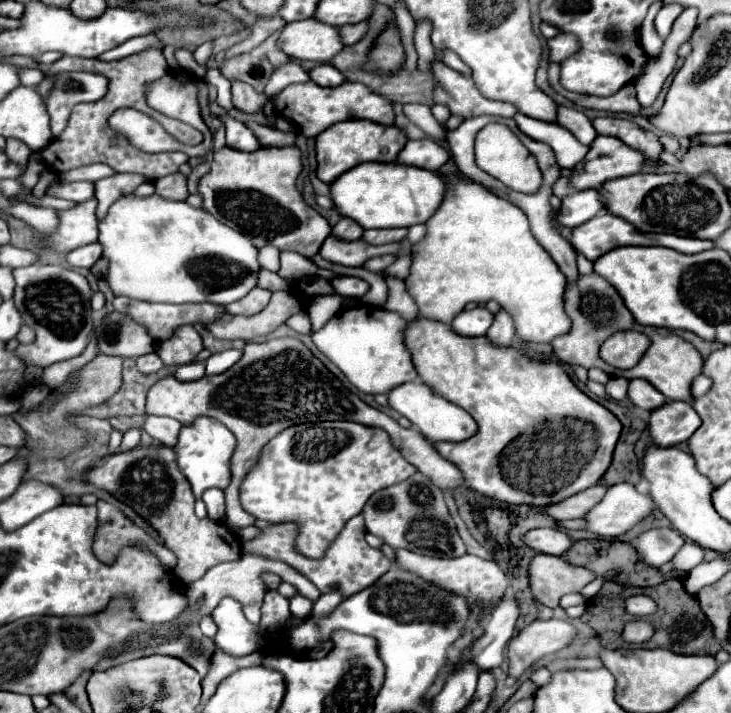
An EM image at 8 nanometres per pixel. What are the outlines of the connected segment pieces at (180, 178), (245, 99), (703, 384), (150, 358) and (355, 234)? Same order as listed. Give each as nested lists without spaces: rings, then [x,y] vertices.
[[[169,174],[155,180],[155,192],[165,200],[187,200],[187,178],[183,174]]]
[[[233,80],[231,82],[231,92],[233,92],[233,104],[235,104],[235,108],[239,108],[243,112],[255,112],[255,110],[263,108],[263,104],[265,104],[265,96],[257,94],[245,82]]]
[[[703,374],[699,375],[695,380],[693,381],[693,384],[691,385],[691,391],[693,394],[693,397],[699,397],[704,394],[706,394],[709,389],[712,386],[712,380]]]
[[[149,352],[149,354],[143,354],[137,358],[137,368],[143,372],[143,374],[153,374],[153,372],[159,372],[165,364],[161,362],[161,358],[157,356],[157,352]]]
[[[341,218],[341,220],[333,226],[331,234],[333,234],[335,238],[339,238],[339,240],[353,242],[353,240],[359,240],[359,238],[361,238],[363,228],[361,228],[359,224],[355,224],[353,220],[349,220],[349,218]]]

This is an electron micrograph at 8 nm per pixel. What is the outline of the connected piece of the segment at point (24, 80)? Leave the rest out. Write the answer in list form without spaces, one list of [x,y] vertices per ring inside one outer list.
[[[21,68],[21,84],[23,86],[37,86],[41,80],[43,80],[43,72],[41,70]]]

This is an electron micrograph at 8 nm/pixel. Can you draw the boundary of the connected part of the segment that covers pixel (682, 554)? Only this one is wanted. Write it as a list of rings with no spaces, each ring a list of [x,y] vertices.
[[[685,542],[683,548],[673,556],[673,570],[679,570],[679,572],[689,572],[691,568],[695,568],[697,564],[703,562],[703,548],[695,542]]]

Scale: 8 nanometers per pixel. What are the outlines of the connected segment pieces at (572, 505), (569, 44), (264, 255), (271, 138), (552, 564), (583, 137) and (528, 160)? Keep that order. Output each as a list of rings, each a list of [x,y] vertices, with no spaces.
[[[597,484],[591,486],[575,496],[569,496],[565,500],[561,500],[559,504],[549,504],[545,506],[547,516],[555,518],[555,520],[567,520],[567,518],[583,518],[605,494],[607,486],[605,484]]]
[[[557,34],[555,38],[547,40],[547,46],[549,46],[549,62],[563,62],[579,48],[577,38],[571,34]]]
[[[271,244],[265,245],[259,250],[258,261],[261,267],[277,272],[280,268],[280,251]]]
[[[245,122],[247,128],[251,128],[261,142],[261,146],[285,146],[285,144],[295,144],[295,132],[281,132],[277,128],[269,128],[257,122]]]
[[[537,554],[529,562],[529,588],[535,600],[549,608],[555,608],[561,596],[579,592],[593,578],[591,570],[571,566],[563,556]]]
[[[559,106],[559,110],[557,110],[557,124],[563,124],[563,128],[571,130],[577,136],[577,140],[581,144],[585,144],[585,146],[589,146],[593,142],[593,138],[597,136],[591,120],[583,112],[579,112],[575,108]]]
[[[487,124],[475,140],[475,156],[479,168],[483,168],[487,174],[495,176],[503,184],[507,184],[511,190],[531,194],[541,186],[541,172],[537,166],[535,156],[527,152],[527,148],[517,140],[517,136],[507,130],[505,124]]]

